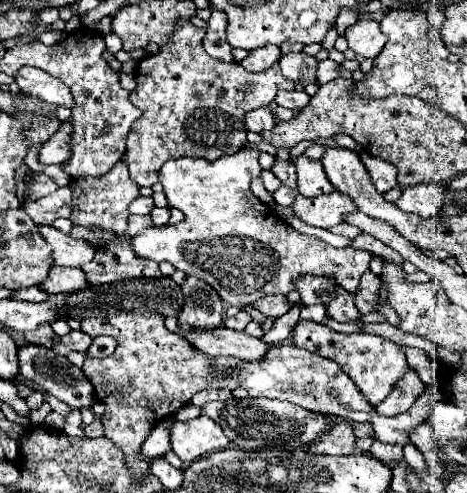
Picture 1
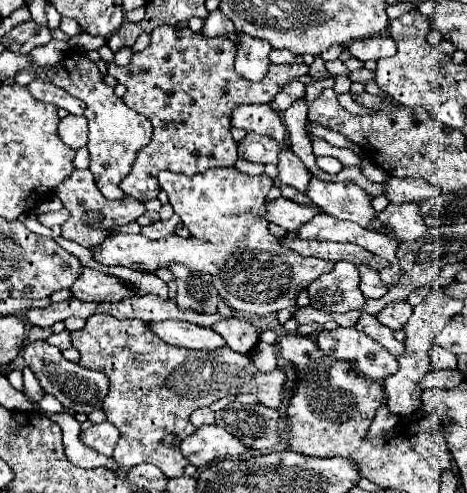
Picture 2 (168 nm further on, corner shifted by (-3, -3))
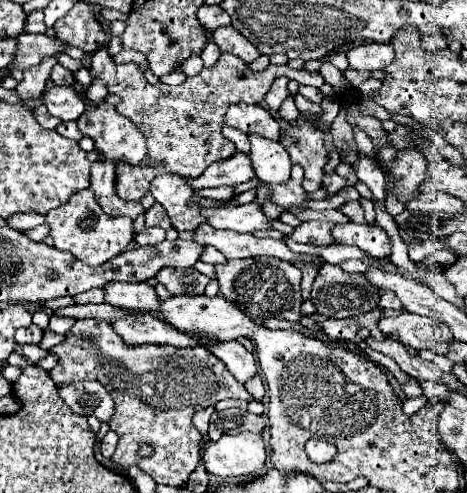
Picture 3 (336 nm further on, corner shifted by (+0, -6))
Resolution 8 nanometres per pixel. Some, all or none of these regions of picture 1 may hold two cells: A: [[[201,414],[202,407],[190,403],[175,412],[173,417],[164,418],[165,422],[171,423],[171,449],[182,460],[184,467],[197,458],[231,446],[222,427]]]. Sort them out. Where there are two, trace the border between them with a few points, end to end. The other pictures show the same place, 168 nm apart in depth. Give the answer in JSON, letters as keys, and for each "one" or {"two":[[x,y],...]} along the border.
{"A":{"two":[[201,415],[185,421],[172,418]]}}

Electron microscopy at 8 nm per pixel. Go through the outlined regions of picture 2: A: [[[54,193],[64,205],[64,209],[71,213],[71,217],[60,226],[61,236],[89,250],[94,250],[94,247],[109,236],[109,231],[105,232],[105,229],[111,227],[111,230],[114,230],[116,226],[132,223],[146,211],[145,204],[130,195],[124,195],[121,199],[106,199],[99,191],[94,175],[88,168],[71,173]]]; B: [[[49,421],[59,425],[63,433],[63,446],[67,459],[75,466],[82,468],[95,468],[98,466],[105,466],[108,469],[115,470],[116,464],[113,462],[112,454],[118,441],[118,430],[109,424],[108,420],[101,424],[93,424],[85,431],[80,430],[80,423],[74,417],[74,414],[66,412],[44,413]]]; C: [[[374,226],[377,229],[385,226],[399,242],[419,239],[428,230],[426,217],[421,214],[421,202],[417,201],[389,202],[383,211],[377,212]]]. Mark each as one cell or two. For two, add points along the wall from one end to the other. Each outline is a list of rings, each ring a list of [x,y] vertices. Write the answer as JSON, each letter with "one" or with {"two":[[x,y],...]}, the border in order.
{"A":"one","B":{"two":[[82,431],[79,434],[79,439],[82,442],[98,452],[111,457]]},"C":"one"}

